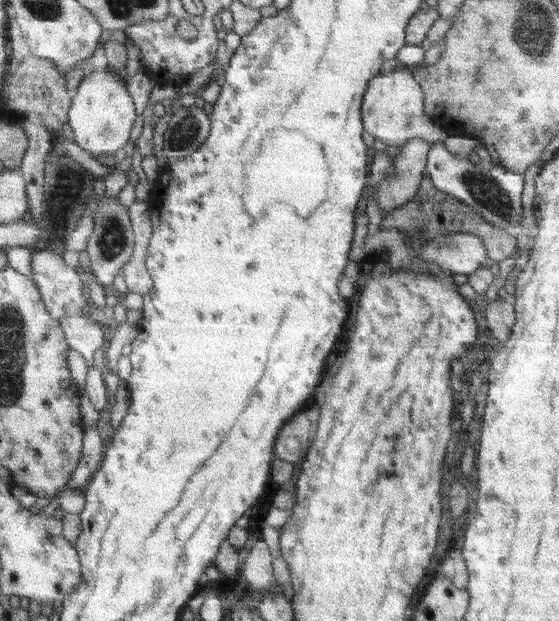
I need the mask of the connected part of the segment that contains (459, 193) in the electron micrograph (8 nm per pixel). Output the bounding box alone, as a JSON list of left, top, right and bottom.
[425,141,524,236]

